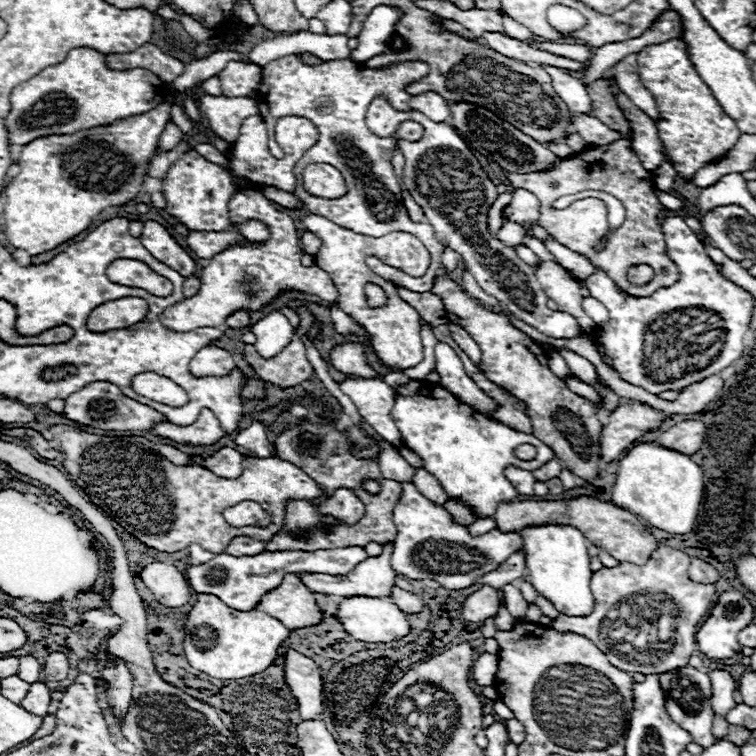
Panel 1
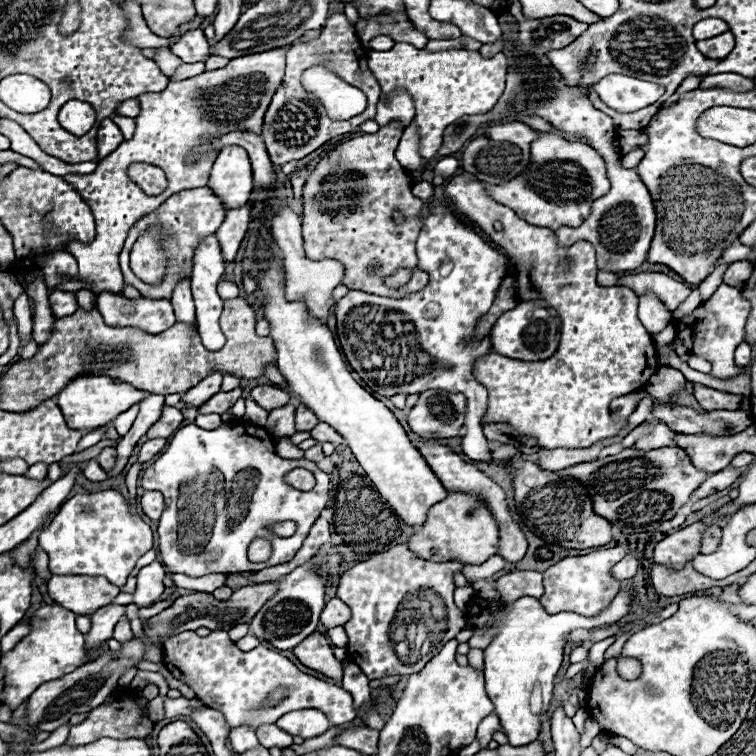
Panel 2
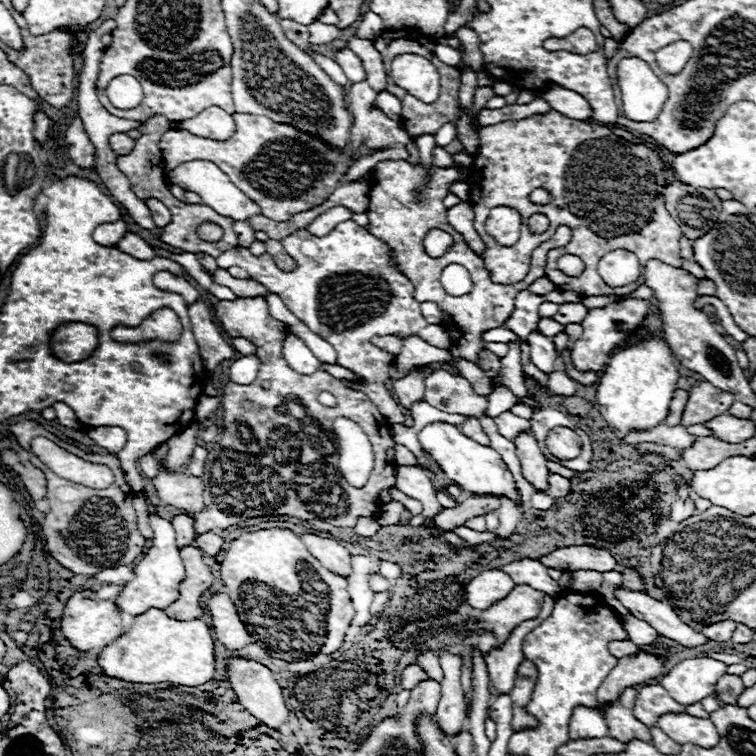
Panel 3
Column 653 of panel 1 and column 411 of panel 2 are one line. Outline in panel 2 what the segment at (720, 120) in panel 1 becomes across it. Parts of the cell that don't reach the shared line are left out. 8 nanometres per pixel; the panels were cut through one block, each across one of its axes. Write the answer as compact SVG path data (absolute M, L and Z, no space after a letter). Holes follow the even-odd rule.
M394 44L388 52L370 52L370 70L374 72L382 92L404 88L416 102L416 124L420 130L420 154L432 158L440 144L442 132L448 124L466 114L486 114L494 108L506 86L507 57L502 53L494 58L482 58L470 50L426 52L412 44Z

